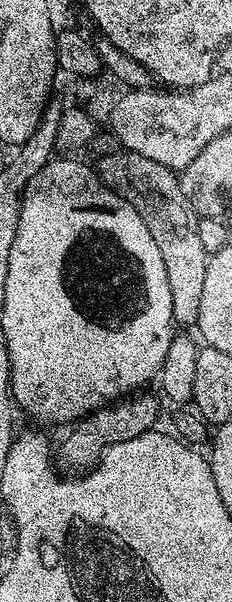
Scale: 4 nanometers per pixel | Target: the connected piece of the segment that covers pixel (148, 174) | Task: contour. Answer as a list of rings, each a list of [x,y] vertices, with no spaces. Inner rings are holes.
[[[118,149],[108,152],[98,160],[97,173],[105,185],[116,191],[125,201],[138,211],[147,231],[154,236],[155,243],[162,252],[167,279],[170,284],[172,317],[178,327],[194,328],[199,317],[200,300],[203,296],[204,280],[207,277],[207,263],[210,254],[200,240],[200,218],[183,194],[178,174],[157,163],[144,158],[138,152]]]

